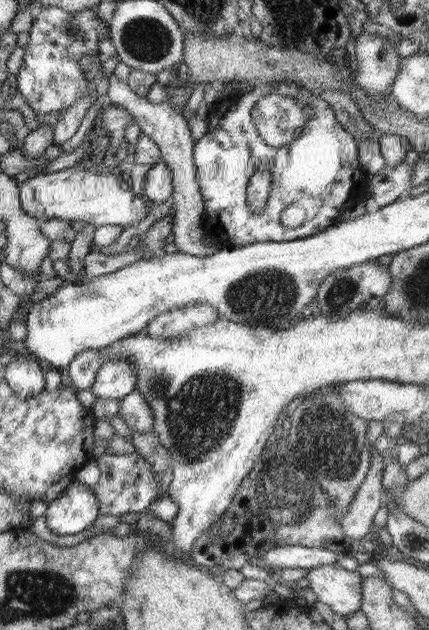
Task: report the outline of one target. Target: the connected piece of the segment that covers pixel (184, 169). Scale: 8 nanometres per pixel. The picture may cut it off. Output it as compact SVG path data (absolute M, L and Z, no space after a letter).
M114 74L110 77L107 88L107 104L122 106L129 111L134 123L138 125L142 134L150 137L161 151L161 160L171 172L173 191L171 203L174 207L173 233L174 243L180 252L195 256L207 256L215 251L204 246L202 237L206 235L203 217L204 201L200 195L199 184L196 180L193 163L193 148L195 145L192 133L188 128L188 121L181 113L174 110L167 102L151 103L146 96L138 95L126 82L120 82Z

